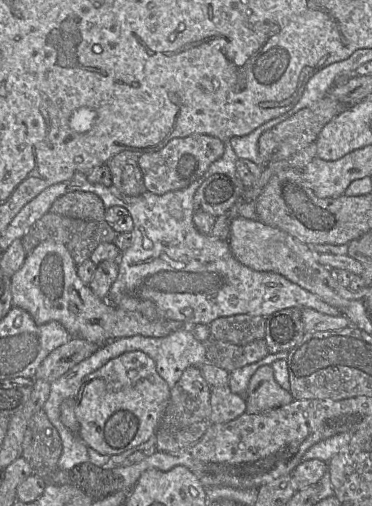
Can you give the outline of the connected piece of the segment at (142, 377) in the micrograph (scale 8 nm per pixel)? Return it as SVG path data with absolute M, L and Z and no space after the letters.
M139 350L123 353L83 379L75 406L75 415L79 423L78 436L87 447L103 455L123 453L154 436L169 399L170 388L157 373L153 359Z

